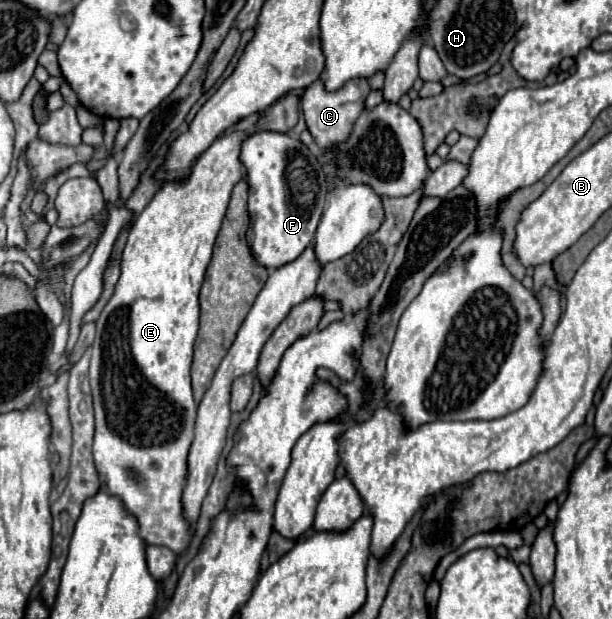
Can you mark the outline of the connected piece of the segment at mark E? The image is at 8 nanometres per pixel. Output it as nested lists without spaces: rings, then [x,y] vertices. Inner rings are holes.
[[[243,132],[217,138],[189,168],[187,176],[163,182],[137,216],[123,250],[121,278],[97,320],[97,336],[91,346],[89,382],[95,408],[93,462],[99,472],[99,482],[137,520],[137,534],[147,544],[167,546],[175,554],[181,554],[193,536],[193,528],[181,514],[181,490],[187,476],[187,452],[193,442],[197,416],[197,404],[191,394],[191,358],[201,314],[199,292],[231,188],[241,180],[239,146],[243,138]]]

